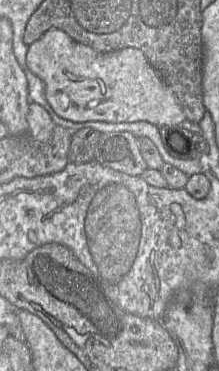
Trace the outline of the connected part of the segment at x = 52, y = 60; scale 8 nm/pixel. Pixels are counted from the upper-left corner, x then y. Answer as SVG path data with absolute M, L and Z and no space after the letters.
M51 28L28 46L28 68L45 86L45 98L60 117L74 122L146 121L155 126L179 125L186 115L171 88L139 49L99 52Z

